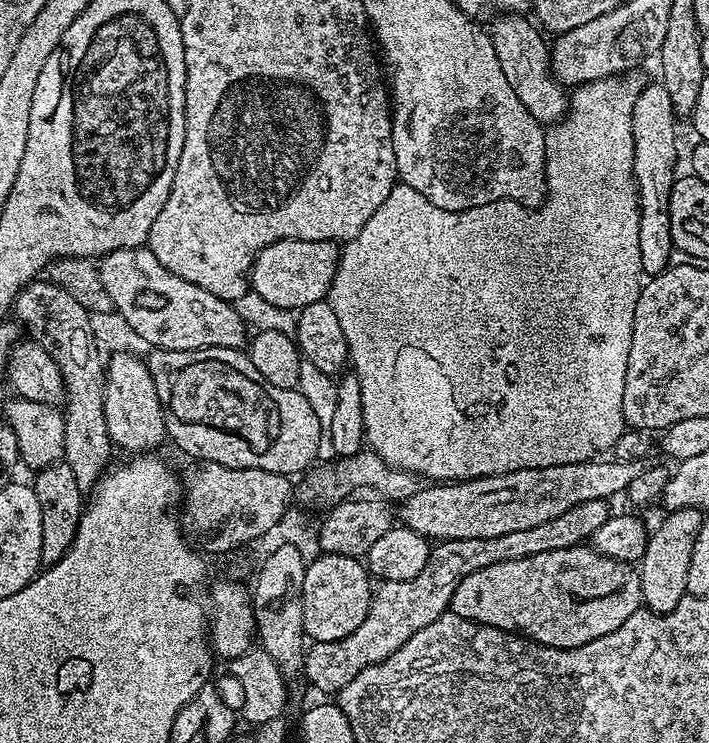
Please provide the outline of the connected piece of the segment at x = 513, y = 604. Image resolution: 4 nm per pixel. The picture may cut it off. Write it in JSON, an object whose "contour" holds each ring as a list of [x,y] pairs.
{"contour":[[[591,546],[546,550],[544,554],[530,554],[528,558],[514,558],[510,562],[494,562],[494,566],[474,570],[474,574],[466,574],[466,578],[462,578],[462,582],[458,582],[450,605],[450,611],[458,614],[458,618],[473,620],[475,624],[494,626],[504,632],[515,632],[537,644],[544,644],[548,648],[577,648],[586,642],[594,642],[594,638],[602,638],[602,634],[610,634],[610,630],[618,630],[618,626],[622,626],[622,622],[626,622],[626,618],[630,618],[630,614],[641,611],[641,608],[639,571],[629,561],[615,560],[604,556]]]}

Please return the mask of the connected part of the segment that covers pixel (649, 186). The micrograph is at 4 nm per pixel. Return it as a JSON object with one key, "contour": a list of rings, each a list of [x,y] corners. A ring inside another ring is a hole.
{"contour":[[[659,82],[648,83],[641,89],[631,114],[631,134],[634,138],[634,175],[639,198],[638,248],[641,251],[641,273],[654,277],[671,261],[674,245],[670,230],[669,202],[676,179],[678,118],[670,94]]]}

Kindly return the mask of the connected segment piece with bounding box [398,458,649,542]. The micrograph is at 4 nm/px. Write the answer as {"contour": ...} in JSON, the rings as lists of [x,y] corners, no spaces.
{"contour":[[[608,458],[523,468],[473,480],[438,482],[403,500],[398,508],[398,520],[403,527],[414,530],[414,534],[422,534],[429,542],[498,538],[498,534],[510,534],[513,530],[530,530],[530,526],[558,518],[558,514],[566,514],[566,510],[582,502],[611,501],[619,492],[620,495],[627,493],[629,486],[645,475],[643,472],[649,463],[647,459],[634,462],[604,459]]]}

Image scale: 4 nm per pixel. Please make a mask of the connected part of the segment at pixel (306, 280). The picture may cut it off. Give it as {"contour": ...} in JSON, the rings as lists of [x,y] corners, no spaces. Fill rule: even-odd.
{"contour":[[[280,240],[277,244],[266,246],[256,255],[256,260],[252,263],[251,291],[262,294],[262,298],[266,298],[266,302],[270,302],[273,306],[282,306],[289,310],[299,310],[310,306],[310,302],[325,299],[332,285],[329,277],[336,270],[336,260],[330,258],[322,261],[320,272],[324,276],[312,276],[312,271],[316,268],[315,262],[312,261],[312,252],[313,249],[306,246],[303,240]],[[283,256],[289,256],[288,264],[280,260]],[[287,268],[289,277],[284,276]]]}

